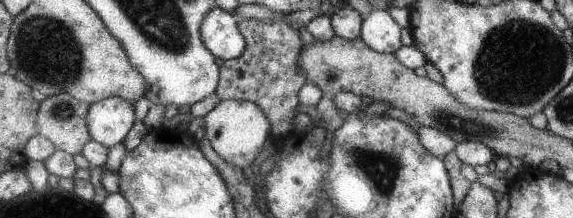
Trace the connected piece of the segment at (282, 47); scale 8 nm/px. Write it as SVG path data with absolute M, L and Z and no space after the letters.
M242 20L239 23L248 47L237 58L221 62L221 80L216 93L222 100L246 100L257 103L273 123L272 138L294 131L292 119L298 107L298 93L307 81L305 71L299 66L302 37L298 30L282 20Z

